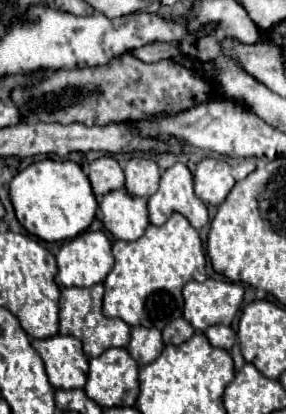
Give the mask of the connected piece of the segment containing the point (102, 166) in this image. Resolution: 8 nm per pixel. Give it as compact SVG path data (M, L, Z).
M102 156L92 164L88 164L86 174L90 178L90 184L96 196L108 194L110 190L124 188L124 172L112 156Z

